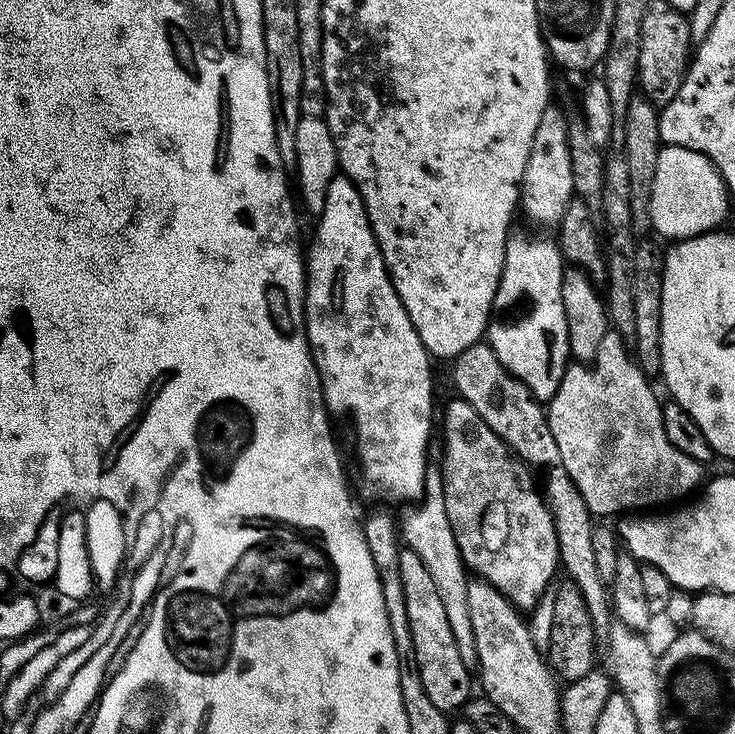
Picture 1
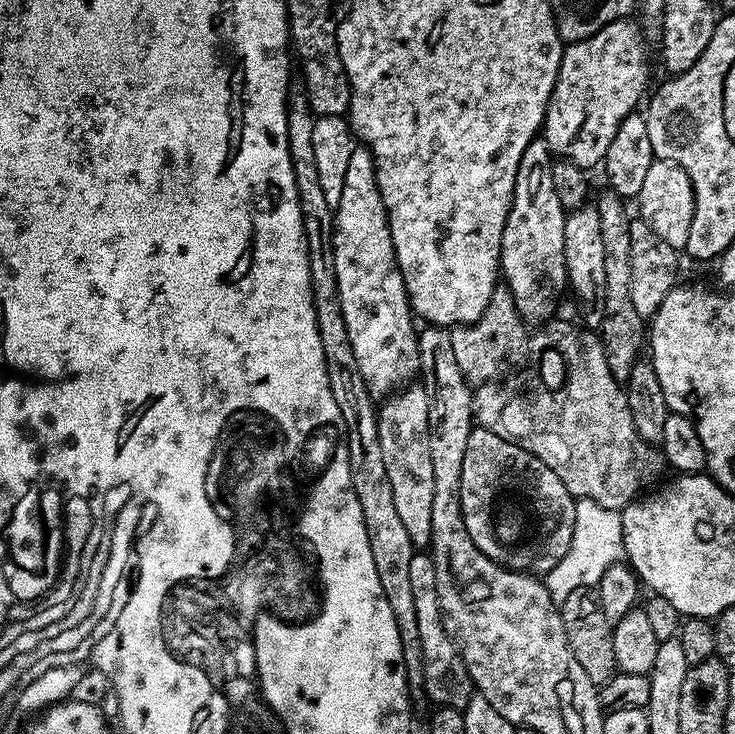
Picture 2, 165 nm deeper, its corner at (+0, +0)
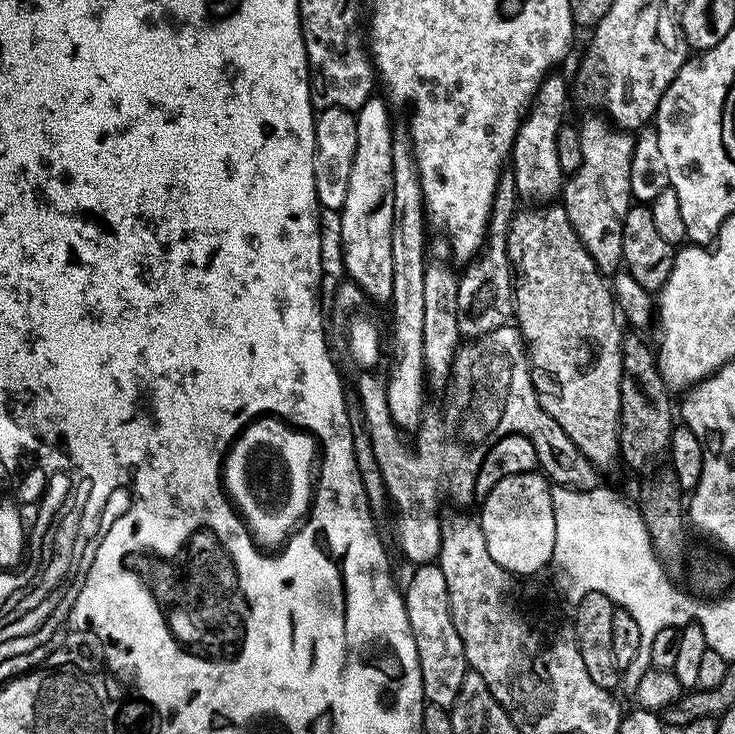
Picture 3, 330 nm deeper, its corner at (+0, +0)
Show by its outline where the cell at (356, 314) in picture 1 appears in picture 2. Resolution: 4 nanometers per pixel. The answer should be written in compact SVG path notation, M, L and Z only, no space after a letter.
M357 146L350 154L342 202L334 215L334 270L338 274L342 318L346 318L350 346L354 346L354 358L369 392L373 397L384 398L393 390L405 387L419 373L420 355L416 345L418 328L412 325L414 313L408 305L406 286L398 270L370 149Z

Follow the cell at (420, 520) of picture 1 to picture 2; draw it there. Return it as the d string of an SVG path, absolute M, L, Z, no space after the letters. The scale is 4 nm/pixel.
M412 382L393 391L379 405L376 425L378 442L382 442L382 459L386 465L386 476L390 478L390 490L394 493L394 506L398 510L398 518L404 523L406 534L410 534L413 545L431 545L434 526L434 466L430 458L428 395L423 383Z

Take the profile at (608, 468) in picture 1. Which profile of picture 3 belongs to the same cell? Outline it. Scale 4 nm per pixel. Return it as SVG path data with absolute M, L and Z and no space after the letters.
M515 326L499 328L485 336L477 336L461 343L456 356L452 359L452 375L448 377L446 395L448 397L444 400L444 409L441 412L429 411L420 421L420 426L414 433L416 448L411 448L404 441L407 439L396 427L390 414L384 416L384 412L372 412L372 424L376 424L376 428L369 432L372 449L382 470L391 507L396 507L396 540L400 543L400 552L412 566L431 564L439 557L442 542L440 500L446 499L447 496L456 504L468 504L474 500L478 470L490 446L504 436L515 434L530 437L536 451L537 465L549 481L557 485L567 485L569 488L597 487L598 470L588 461L586 454L582 454L578 446L570 442L570 438L566 438L562 426L558 426L554 418L550 418L541 410L536 400L536 390L532 386L532 370L528 366L528 354L519 328Z

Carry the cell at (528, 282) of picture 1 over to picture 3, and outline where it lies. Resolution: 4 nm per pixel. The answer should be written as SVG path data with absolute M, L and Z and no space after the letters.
M557 74L545 76L538 86L532 105L512 143L510 168L516 178L516 189L524 202L552 202L561 195L566 174L558 166L558 130L566 122L568 84Z

